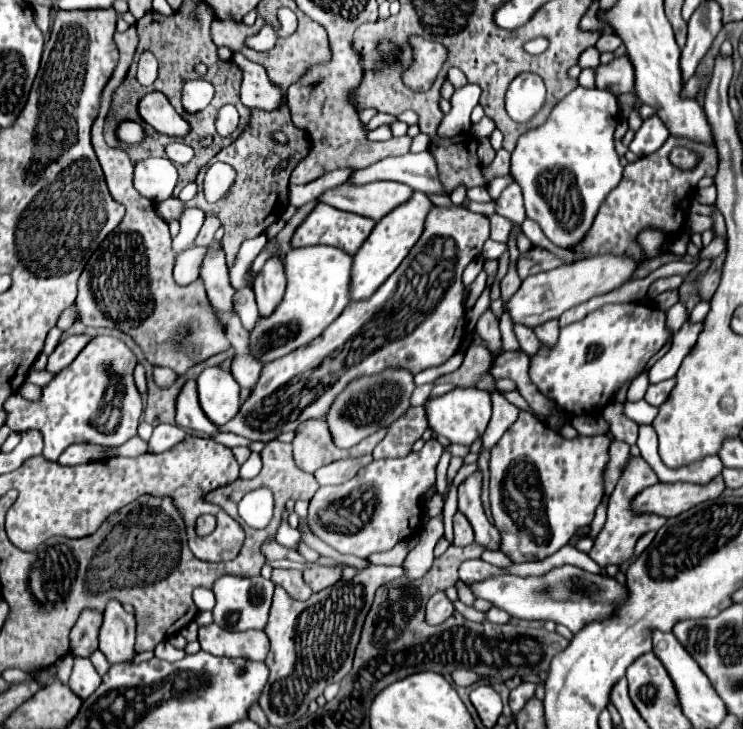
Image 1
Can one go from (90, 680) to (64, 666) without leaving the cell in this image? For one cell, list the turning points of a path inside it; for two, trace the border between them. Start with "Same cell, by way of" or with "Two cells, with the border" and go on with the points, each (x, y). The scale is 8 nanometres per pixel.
Two cells, with the border (67, 684), (69, 682), (70, 674), (72, 673), (73, 655)

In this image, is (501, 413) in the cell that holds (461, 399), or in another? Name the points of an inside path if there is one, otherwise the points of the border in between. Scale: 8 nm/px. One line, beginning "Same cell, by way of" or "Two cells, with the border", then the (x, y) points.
Two cells, with the border (482, 437), (486, 433), (486, 428), (488, 428), (488, 424), (490, 423), (492, 417), (490, 393)

